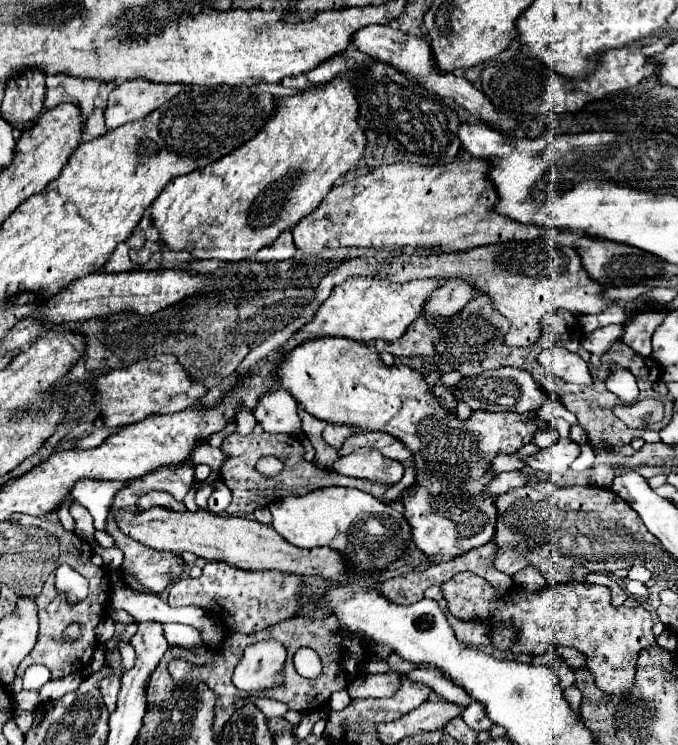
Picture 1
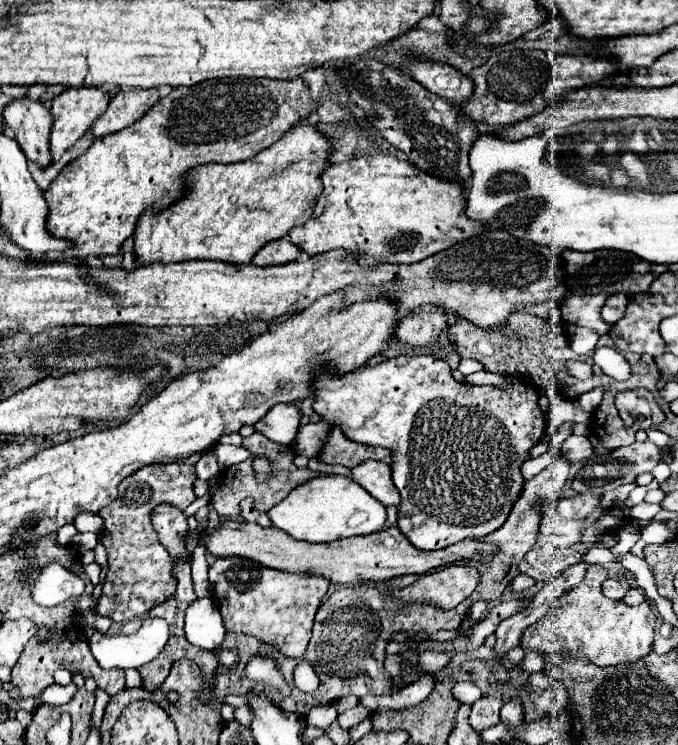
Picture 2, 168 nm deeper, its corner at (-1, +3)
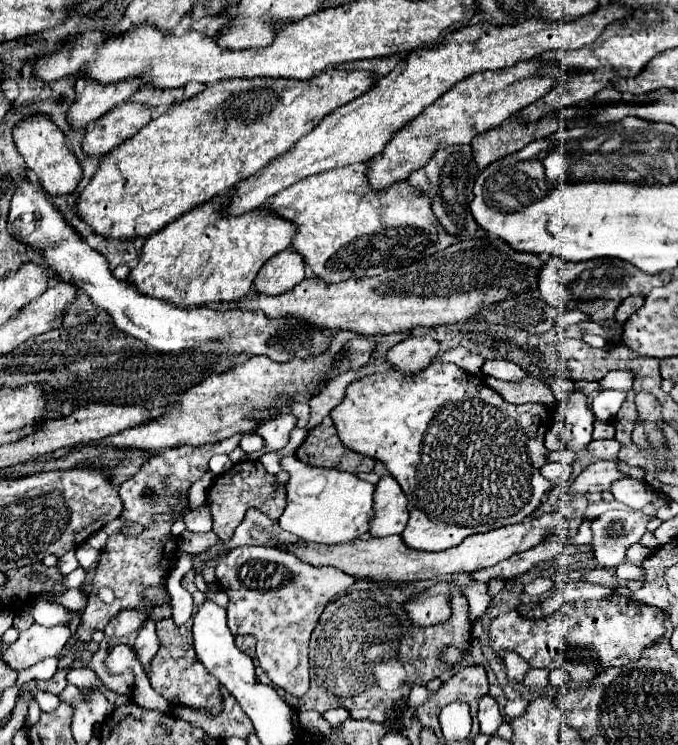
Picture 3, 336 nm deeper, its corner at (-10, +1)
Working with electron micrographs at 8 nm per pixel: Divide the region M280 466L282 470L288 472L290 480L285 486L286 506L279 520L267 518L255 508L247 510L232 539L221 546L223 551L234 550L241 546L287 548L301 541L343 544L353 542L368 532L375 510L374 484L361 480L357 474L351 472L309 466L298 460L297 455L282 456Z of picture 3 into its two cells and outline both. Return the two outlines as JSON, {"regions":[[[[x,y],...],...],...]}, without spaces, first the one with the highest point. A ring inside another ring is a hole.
{"regions":[[[[297,455],[282,456],[280,466],[290,475],[285,486],[285,510],[277,520],[282,530],[296,535],[300,542],[319,544],[353,542],[368,532],[375,510],[374,484],[351,472],[309,466],[298,460]]],[[[251,508],[244,515],[242,523],[236,527],[230,541],[221,546],[223,551],[234,550],[241,546],[265,546],[287,548],[299,544],[296,535],[285,532],[278,521],[267,518],[259,510]]]]}

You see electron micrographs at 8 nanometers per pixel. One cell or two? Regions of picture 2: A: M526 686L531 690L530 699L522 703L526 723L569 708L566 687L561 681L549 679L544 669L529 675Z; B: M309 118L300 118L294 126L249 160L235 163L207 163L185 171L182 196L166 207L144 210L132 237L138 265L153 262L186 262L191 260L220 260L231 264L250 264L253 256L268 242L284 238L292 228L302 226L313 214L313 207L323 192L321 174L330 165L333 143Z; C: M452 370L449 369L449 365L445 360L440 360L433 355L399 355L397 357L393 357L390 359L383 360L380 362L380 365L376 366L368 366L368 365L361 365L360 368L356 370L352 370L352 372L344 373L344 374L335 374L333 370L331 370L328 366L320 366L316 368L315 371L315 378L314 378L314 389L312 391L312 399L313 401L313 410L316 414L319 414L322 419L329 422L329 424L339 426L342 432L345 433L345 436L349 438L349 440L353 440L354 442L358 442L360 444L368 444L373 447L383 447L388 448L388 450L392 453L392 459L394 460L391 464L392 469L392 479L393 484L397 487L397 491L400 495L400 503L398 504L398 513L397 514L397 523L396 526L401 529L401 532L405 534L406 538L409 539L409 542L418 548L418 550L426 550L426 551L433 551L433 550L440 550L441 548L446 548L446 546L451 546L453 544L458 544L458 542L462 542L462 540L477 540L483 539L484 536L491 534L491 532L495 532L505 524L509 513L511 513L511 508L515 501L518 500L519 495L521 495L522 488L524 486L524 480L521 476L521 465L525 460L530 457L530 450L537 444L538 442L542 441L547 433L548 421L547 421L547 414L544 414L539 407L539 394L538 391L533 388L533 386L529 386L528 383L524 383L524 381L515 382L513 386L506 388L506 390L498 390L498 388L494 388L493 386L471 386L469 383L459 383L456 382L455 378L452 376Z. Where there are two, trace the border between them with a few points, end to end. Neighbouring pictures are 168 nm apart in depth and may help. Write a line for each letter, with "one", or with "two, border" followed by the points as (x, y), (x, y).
A: one
B: one
C: one

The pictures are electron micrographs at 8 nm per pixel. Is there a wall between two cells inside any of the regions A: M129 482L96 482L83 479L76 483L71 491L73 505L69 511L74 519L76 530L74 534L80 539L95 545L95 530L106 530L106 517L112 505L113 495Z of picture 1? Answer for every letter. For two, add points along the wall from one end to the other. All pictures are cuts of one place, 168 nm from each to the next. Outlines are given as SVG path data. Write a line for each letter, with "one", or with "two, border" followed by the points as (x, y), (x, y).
A: two, border (74, 502), (80, 503), (88, 511), (92, 517), (95, 529)

